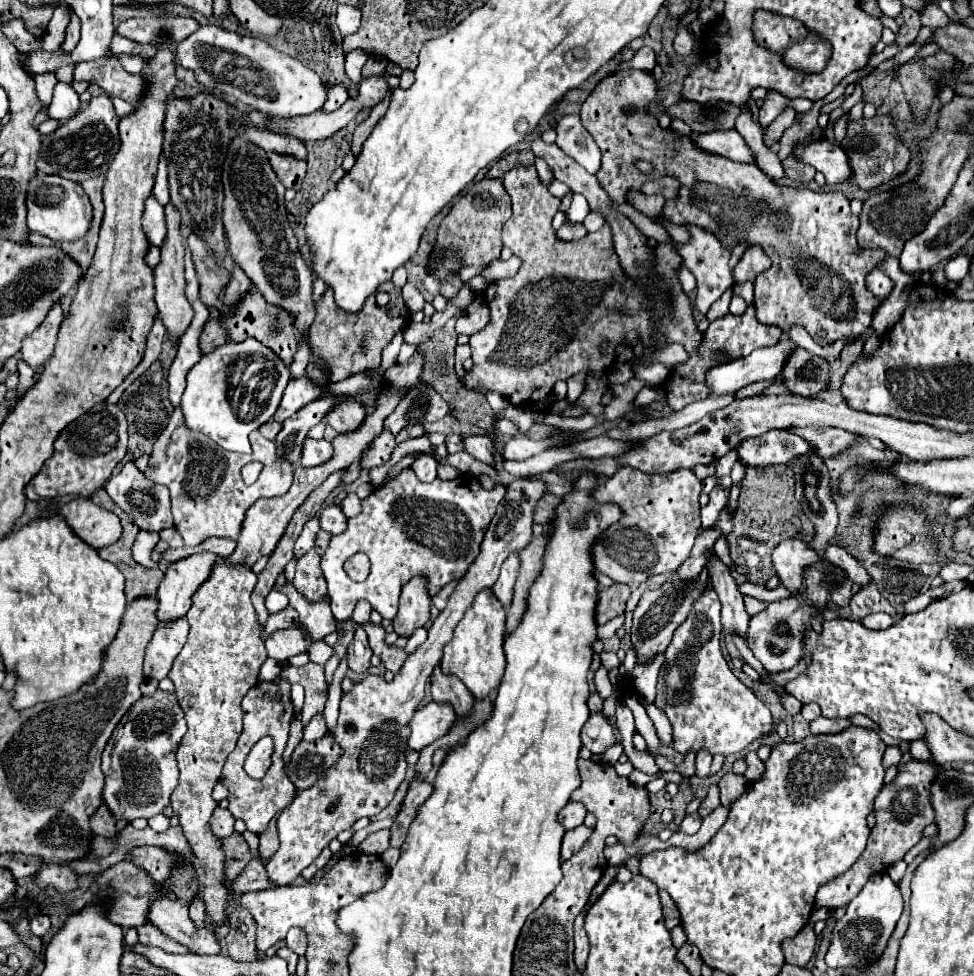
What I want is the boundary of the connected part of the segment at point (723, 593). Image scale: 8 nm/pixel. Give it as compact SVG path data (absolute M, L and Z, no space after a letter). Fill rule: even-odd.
M709 549L707 553L707 565L705 565L709 579L713 583L713 589L719 595L719 601L723 605L721 611L721 621L723 621L723 629L729 633L731 629L735 629L741 637L745 635L747 627L749 627L749 615L743 607L743 595L737 589L737 583L733 581L729 567L723 565L717 555L713 553L713 549Z

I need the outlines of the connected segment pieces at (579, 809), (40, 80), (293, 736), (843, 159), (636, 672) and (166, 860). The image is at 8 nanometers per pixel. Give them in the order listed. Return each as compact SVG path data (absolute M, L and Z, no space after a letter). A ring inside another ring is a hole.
M571 801L571 803L567 803L567 805L565 805L565 807L559 811L557 819L559 819L559 823L563 825L563 829L565 829L565 831L569 831L569 829L579 827L579 825L583 823L585 815L587 815L585 807L583 807L581 803Z
M47 71L39 77L35 77L35 83L37 83L37 95L39 99L47 105L51 103L51 97L53 97L53 87L57 83L57 77L55 77L55 71Z
M295 717L293 723L291 723L291 733L289 733L287 747L285 747L285 751L283 751L283 761L285 761L285 763L291 761L291 753L293 753L293 749L297 747L297 743L299 743L301 739L303 739L303 727L301 727L299 717Z
M827 139L811 141L809 145L797 145L795 151L801 161L813 165L821 171L827 183L843 183L853 177L853 169L849 165L847 153L837 143L829 143Z
M663 655L645 667L633 669L633 683L635 683L641 705L649 705L655 699L655 685L657 685L657 675L659 675L661 663L663 663Z
M133 847L127 855L129 861L135 863L135 867L143 869L153 881L161 883L165 875L169 875L169 869L175 861L171 861L171 855L167 855L161 847Z

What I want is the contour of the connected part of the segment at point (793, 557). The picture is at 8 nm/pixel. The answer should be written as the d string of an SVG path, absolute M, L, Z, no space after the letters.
M787 539L787 541L781 541L781 545L775 547L773 551L773 567L777 571L777 575L781 577L781 583L791 591L791 593L803 593L805 591L805 585L801 583L803 581L803 573L807 567L815 565L819 561L819 555L801 539Z

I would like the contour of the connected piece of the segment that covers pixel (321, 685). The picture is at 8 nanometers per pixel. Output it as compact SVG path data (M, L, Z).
M307 663L303 667L283 665L281 677L305 687L305 707L301 711L301 721L307 725L315 713L323 711L323 705L327 701L327 681L323 677L323 667L315 663Z

